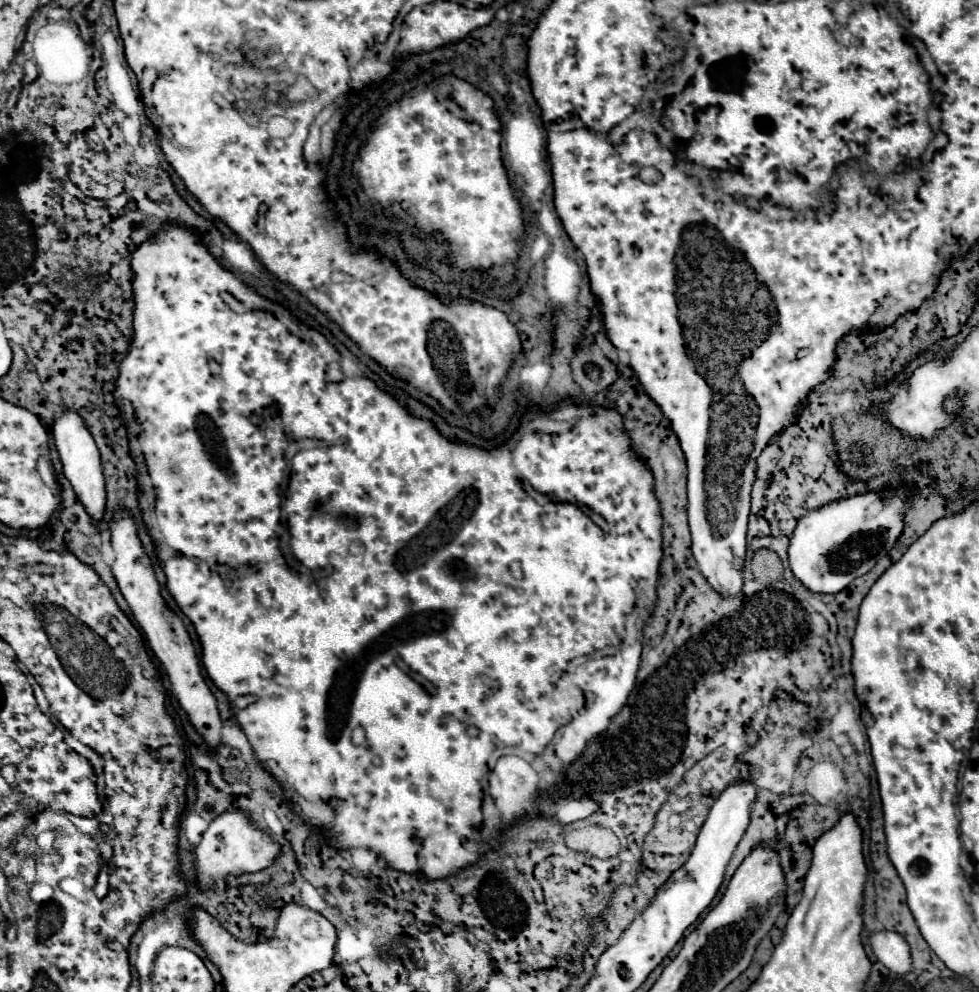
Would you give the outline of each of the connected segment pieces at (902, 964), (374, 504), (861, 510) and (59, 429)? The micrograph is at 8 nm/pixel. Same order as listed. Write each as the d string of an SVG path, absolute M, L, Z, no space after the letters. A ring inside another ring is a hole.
M877 931L869 935L869 945L877 957L889 971L907 973L911 971L911 953L907 941L893 931Z
M169 227L169 229L165 229L165 231L161 231L161 235L157 235L157 237L155 237L155 239L151 239L151 241L147 241L147 243L141 243L141 245L139 245L139 247L137 247L137 249L135 249L135 253L133 253L133 259L131 259L131 267L133 267L133 273L135 273L135 279L133 279L133 293L135 293L135 309L133 309L133 329L135 329L135 335L133 335L133 341L131 341L131 345L129 345L129 353L127 353L127 357L125 357L125 359L123 359L123 361L121 361L121 367L119 367L119 379L117 379L117 385L115 385L115 397L121 397L121 399L127 399L127 401L131 401L131 403L133 403L133 407L135 407L135 413L137 413L137 417L139 417L139 421L141 421L141 427L143 427L143 431L141 431L141 435L139 435L139 441L141 441L141 447L143 447L143 453L145 453L145 459L147 459L147 467L149 467L149 473L151 473L151 479L153 479L153 483L155 483L155 503L153 503L153 505L149 505L149 507L143 507L143 499L141 499L141 509L143 509L143 521L145 521L145 525L147 525L147 529L149 529L149 535L151 535L151 537L153 537L153 541L155 541L155 545L157 545L157 555L159 555L159 559L161 559L161 563L163 563L163 571L165 571L165 575L167 575L167 589L169 589L169 593L171 593L171 595L173 595L173 597L175 597L175 601L177 601L177 603L179 603L179 607L181 607L181 611L183 611L183 613L185 613L185 615L187 615L187 617L189 617L189 619L191 619L191 623L193 623L193 625L195 625L195 631L197 631L197 635L199 635L199 639L201 639L201 647L203 647L203 665L205 665L205 669L207 669L207 675L209 675L209 677L211 677L211 681L213 681L213 683L215 683L215 685L217 685L217 687L219 687L219 689L221 689L221 691L223 691L223 693L227 693L227 697L229 697L229 699L231 699L231 701L235 701L235 699L237 699L237 697L253 697L253 701L251 701L251 703L249 703L249 705L247 705L247 707L245 707L245 709L241 709L241 711L239 711L239 713L237 713L237 719L239 719L239 725L241 725L241 729L243 729L243 731L245 731L245 735L247 735L247 739L249 739L249 743L251 743L251 747L253 747L253 751L255 751L255 755L257 755L257 759L259 759L259 761L269 761L269 759L271 759L271 761L275 761L275 763L277 763L277 765L279 765L279 767L281 767L281 769L283 769L283 773L285 773L285 777L287 777L287 787L289 787L289 789L291 789L291 791L295 791L295 793L297 793L297 795L299 795L299 797L303 797L303 799L307 799L307 801L311 801L311 803L315 803L315 801L325 801L325 803L329 803L329 807L333 807L333 809L335 809L335 823L333 823L333 837L335 837L335 845L337 845L337 847L345 847L345 849L353 849L353 847L363 847L363 845L367 845L367 847L371 847L371 849L373 849L373 851L377 851L377 853L379 853L379 855L381 855L381 857L385 857L385 861L387 861L387 865L389 865L389 867L393 867L393 869L397 869L397 871L405 871L405 873L415 873L415 871L419 871L419 873L423 873L423 875L425 875L425 877L427 877L427 879L441 879L441 877L447 877L447 875L451 875L451 873L455 873L455 871L457 871L457 869L461 869L461 867L465 867L465 865L469 865L469 863L473 863L473 853L469 853L469 851L467 851L467 849L465 849L465 847L463 847L463 843L465 843L465 839L467 839L467 837L471 837L471 835L473 835L473 833L475 833L475 829L477 829L477 827L479 827L479 825L481 825L481 801L483 801L483 791L481 791L481 781L483 781L483 777L485 777L485 779L487 779L487 793L489 793L489 795L491 795L491 799L493 799L493 803L495 803L495 805L497 805L497 809L499 809L499 811L503 811L503 813L509 813L509 817L513 817L513 815L523 815L523 813L531 813L531 811L549 811L549 815L555 815L555 817L559 817L559 821L561 821L561 823L571 823L571 821L577 821L577 819L585 819L585 817L589 817L589 815L591 815L591 813L593 813L593 811L597 811L597 807L599 807L599 805L597 805L597 803L595 803L595 801L589 801L589 799L581 799L581 801L575 801L575 799L563 799L563 801L561 801L561 799L559 799L559 801L557 801L557 803L555 803L555 805L553 805L553 803L539 803L539 799L537 799L537 795L539 795L539 789L543 789L543 783L541 783L541 773L539 773L539 771L537 771L537 767L535 767L535 763L537 763L537 759L539 759L539 757L541 757L541 755L547 755L547 751L549 751L549 749L551 749L551 751L553 751L553 755L555 755L555 757L557 757L557 759L559 759L559 761L563 761L563 763L565 763L565 765L569 765L569 763L571 763L571 761L575 761L575 759L577 759L577 757L579 757L579 755L581 755L581 753L583 753L583 751L585 751L585 745L587 745L587 743L589 743L589 741L591 741L591 739L593 739L593 737L595 737L595 735L599 735L599 733L603 733L603 731L605 731L605 729L607 729L607 725L609 725L609 719L611 719L611 717L613 717L613 715L617 715L617 713L619 713L619 711L621 711L621 707L623 707L623 705L625 705L625 701L627 701L627 699L628 699L628 697L629 697L629 695L630 695L630 693L631 693L631 691L632 691L632 690L633 690L633 687L634 687L634 685L635 685L635 681L636 681L636 676L637 676L637 671L638 671L638 665L639 665L639 663L640 663L640 659L641 659L641 651L642 651L642 644L641 644L641 639L642 639L642 629L643 629L643 625L644 625L644 623L645 623L645 622L646 622L646 620L647 620L647 618L648 618L648 617L647 617L647 616L646 616L646 615L644 615L644 612L643 612L643 613L641 613L641 612L640 612L640 610L652 610L652 609L653 609L653 607L654 607L654 605L655 605L655 601L656 601L656 598L657 598L657 593L656 593L656 585L655 585L655 582L657 582L657 580L658 580L658 569L659 569L659 561L661 561L661 557L663 557L663 551L661 551L661 513L659 513L659 502L658 502L658 501L657 501L657 499L656 499L656 497L654 497L654 496L655 496L655 495L654 495L654 493L653 493L653 475L651 475L651 471L649 471L649 469L647 469L647 465L645 465L645 463L643 463L643 461L641 461L641 457L639 457L639 455L637 455L637 453L635 453L635 451L633 451L633 447L631 447L631 439L629 439L629 437L627 437L627 435L625 435L625 429L623 429L623 419L621 419L621 417L619 417L619 413L615 413L615 411L609 411L609 409L597 409L597 411L593 411L593 409L589 409L589 407L577 407L577 405L573 405L573 403L571 403L571 401L569 401L569 399L567 399L567 401L561 401L561 403L559 403L559 405L557 405L557 409L555 409L555 411L553 411L553 413L551 413L551 417L553 417L553 419L557 419L557 421L575 421L575 423L573 423L573 427L571 427L571 431L569 431L569 433L561 433L561 435L537 435L537 433L531 433L531 435L525 435L525 437L523 437L523 439L521 439L521 441L519 441L519 443L517 443L517 445L513 445L513 447L509 447L509 445L503 445L503 447L499 447L499 449L495 449L495 451L489 451L489 453L487 453L487 451L483 451L483 449L477 449L477 447L473 447L473 445L465 445L465 443L453 443L453 441L449 441L449 439L447 439L447 437L443 437L443 435L441 435L441 433L439 433L439 431L437 431L437 429L435 429L435 427L433 427L433 425L431 425L431 423L429 423L429 421L425 421L425 419L417 419L417 417L413 417L413 415L411 415L411 413L409 413L409 411L407 411L407 409L403 409L403 407L401 407L401 405L399 405L399 403L397 403L397 401L393 401L393 399L391 399L391 403L387 403L387 401L385 401L385 397L387 397L387 393L381 393L381 391L379 391L379 389L377 389L377 387L375 387L375 385L355 385L355 383L349 383L349 385L343 385L343 383L345 383L345 381L341 381L341 383L339 383L339 385L335 385L335 383L327 383L327 381L325 381L325 371L327 371L327 363L331 363L331 361L337 361L337 359L339 359L339 353L337 353L337 351L335 351L335 347L333 347L333 345L331 345L331 343L327 343L327 339L325 339L325 337L323 337L323 335L321 335L321 333L317 333L317 331L313 331L313 329L309 329L309 327L303 327L303 325L301 325L301 333L299 333L299 335L295 335L295 333L293 333L293 331L291 331L291 329L289 329L289 327L287 327L287 325L285 325L285 323L281 323L281 321L279 321L279 319L277 319L277 317L275 317L275 315L273 315L273 313L271 313L271 311L275 311L275 309L279 309L279 307L277 307L277 305L275 305L275 303L271 303L271 301L267 301L267 299L265 299L265 297L261 297L261 295L257 295L257 293L255 293L255 291L253 291L253 289L249 289L249 287L247 287L247 285L245 285L245 283L243 283L243 281L241 281L241 279L239 279L239 277L237 277L237 275L233 275L233 273L231 273L231 271L227 271L227 269L223 269L223 267L221 267L221 265L219 265L219 263L217 263L217 259L215 259L215 257L213 257L213 255L211 255L211 253L209 253L209 249L207 249L207 247L203 247L203 245L201 245L201 243L199 243L199 239L197 239L197 235L195 235L195 233L193 233L193 231L183 231L183 229L179 229L179 227ZM219 293L231 293L231 295L233 295L233 297L235 297L235 299L237 299L237 301L241 301L241 303L243 303L243 307L247 307L247 309L257 309L257 311L245 311L245 313L235 313L235 311L231 311L231 309L229 309L229 305L227 305L227 303L225 303L225 301L223 301L223 299L221 299L221 295L219 295ZM269 405L279 405L279 409L281 409L281 415L279 415L279 417L275 417L275 419L265 419L265 421L261 421L261 423L253 423L253 421L251 421L251 415L249 415L249 413L247 413L247 411L251 411L251 413L253 413L253 411L261 411L261 409L265 409L265 407L269 407ZM289 437L293 437L293 439L297 439L297 441L301 441L301 439L307 439L307 437L313 437L313 439L317 439L317 441L327 441L327 443L331 443L331 447L327 447L327 449L305 449L305 451L299 451L299 453L295 453L295 455L293 455L293 459L285 459L285 449L287 449L287 439L289 439ZM592 513L595 513L595 523L593 523L593 521L592 521L592 520L593 520L593 519L592 519L592 517L591 517L591 516L590 516L590 514L592 514ZM285 531L289 531L289 537L291 537L291 539L289 539L289 545L291 545L291 553L293 553L293 559L295 559L295 561L297 561L297 563L299 563L299 565L303 565L303 567L305 567L305 569L307 569L307 573L303 573L303 571L297 571L297 569L293 569L293 567L289 567L289 563L287 563L287 559L285 559L285 555L283 555L283 551L281 551L281 537L283 537L283 533L285 533ZM209 563L231 563L231 567L239 567L239 565L241 565L241 563L249 563L249 565L251 565L251 567L249 567L249 577L245 577L245 579L243 579L243 585L241 585L241 587L239 587L239 589L235 589L235 591L231 591L231 589L227 589L227 585L225 585L225 577L221 577L221 575L219 575L219 573L217 573L217 571L213 571L213 569L209 569ZM623 623L625 623L625 630L626 630L626 635L625 635L625 637L624 637L624 638L623 638L623 640L622 640L622 642L621 642L621 643L620 643L620 647L619 647L619 651L618 651L618 652L617 652L617 653L616 653L616 654L615 654L615 655L612 655L612 653L611 653L611 652L612 652L612 651L611 651L611 650L609 650L609 647L612 647L612 648L613 648L613 647L618 647L618 644L619 644L619 641L621 641L621 625L623 625ZM397 659L401 659L401 661L403 661L403 663L405 663L405 665L407 665L407 667L409 667L409 669L411 669L411 671L419 671L419 675L423 675L423 677L425 677L425 679L427 679L427 681L431 681L431 683L433 683L433 687L435 687L435 695L429 695L429 693L427 693L427 691L425 691L425 689L423 689L423 687L421 687L421 685L419 685L419 683L417 683L417 681L415 681L415 685L411 685L411 677L407 677L407 675L405 675L405 673L403 673L403 671L401 671L401 669L399 669L399 667L397 667L397 663L395 663L395 661L397 661ZM355 727L363 727L363 729L365 729L365 741L367 741L367 745L365 745L365 747L359 747L359 745L353 745L353 741L351 741L351 733L353 733L353 729L355 729Z
M865 493L821 509L799 519L789 543L789 567L799 583L813 593L839 593L855 577L865 575L887 555L903 531L905 501L901 493Z
M59 411L53 419L53 439L63 463L63 473L71 481L79 501L85 505L87 513L95 523L103 519L105 513L105 481L103 481L103 469L101 469L101 459L99 459L99 449L95 445L95 439L91 437L83 417L75 411Z

